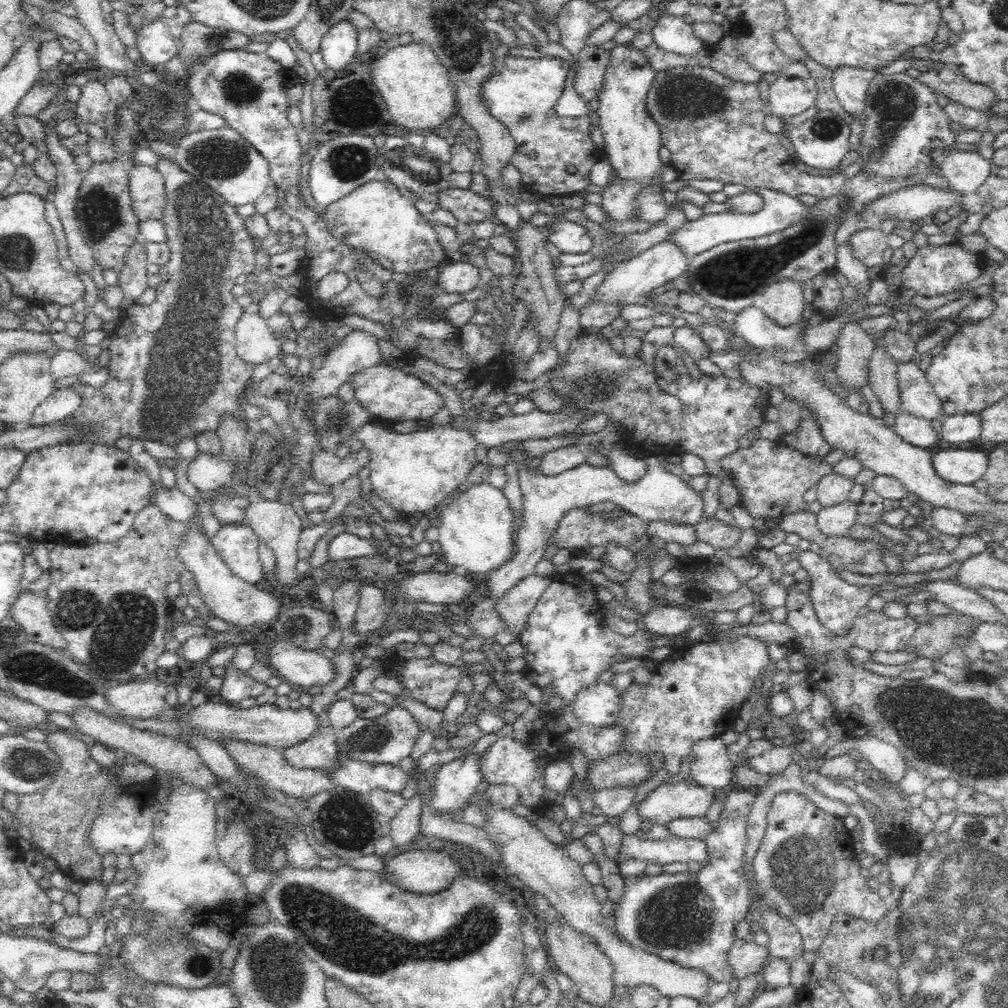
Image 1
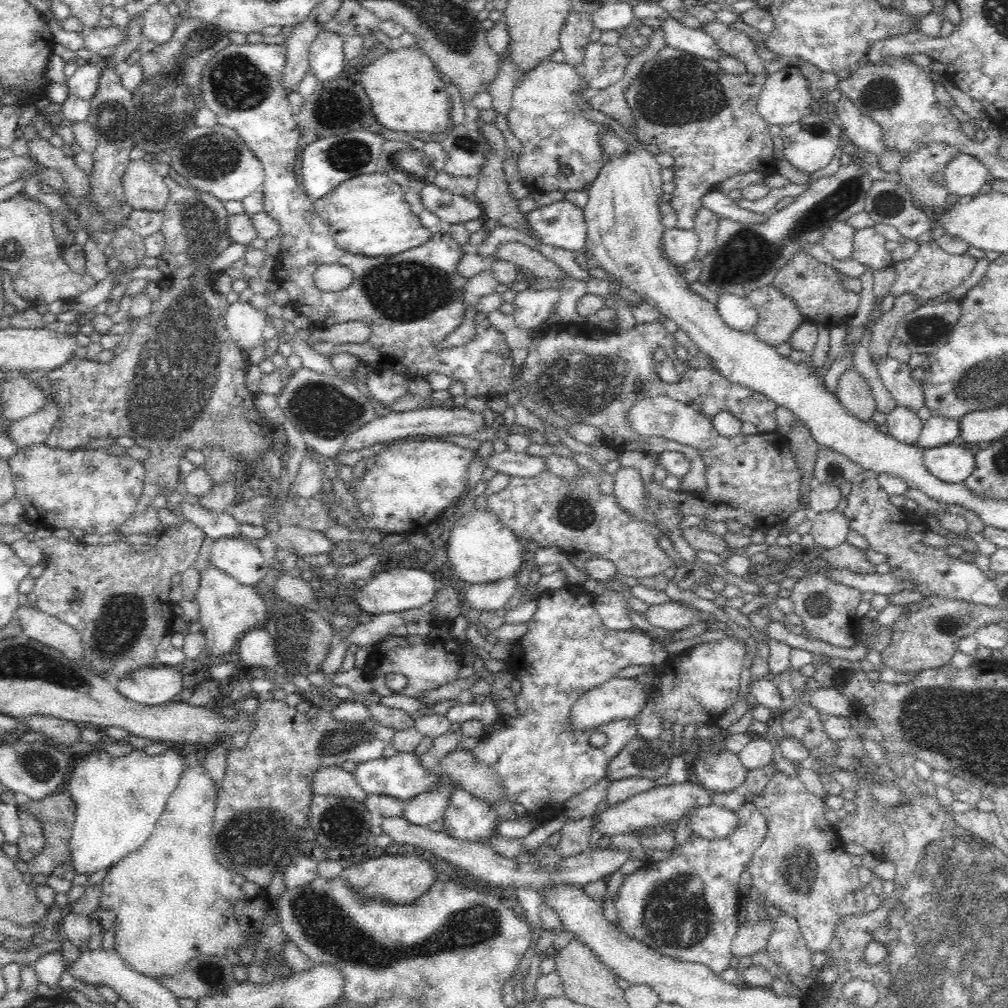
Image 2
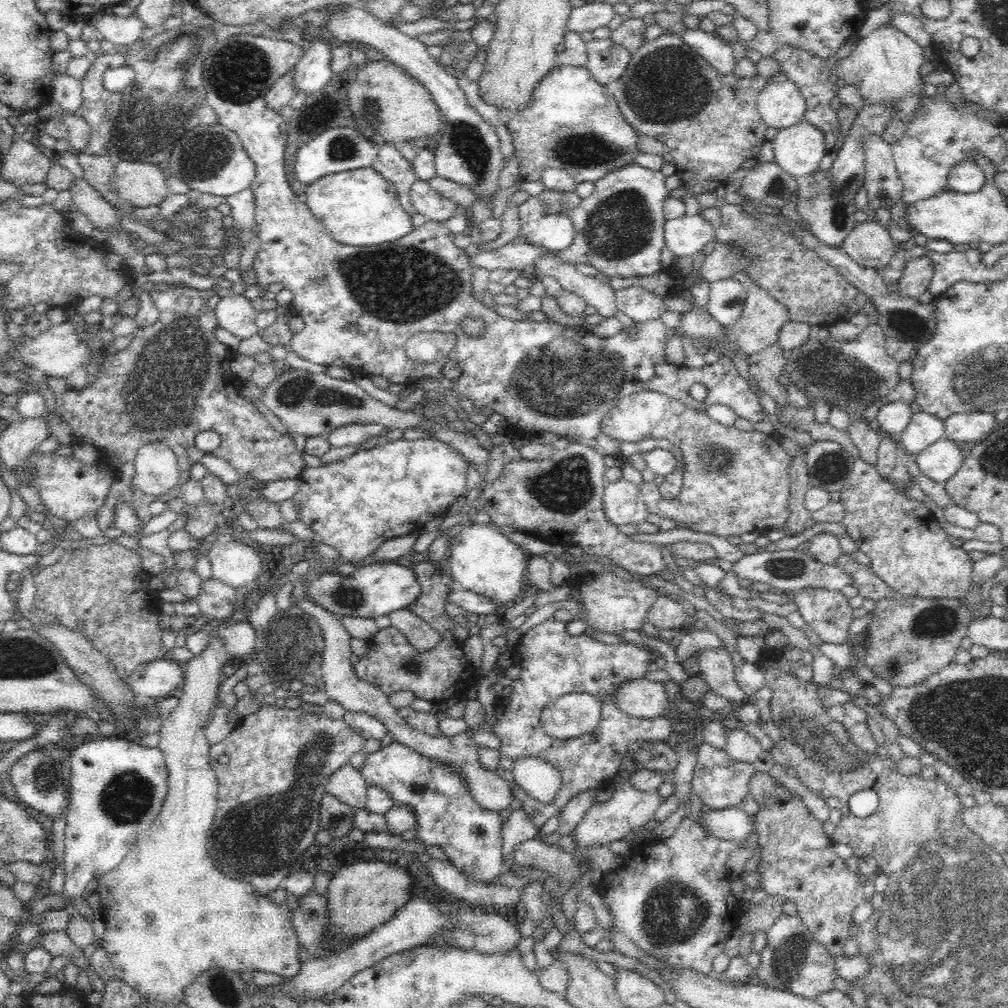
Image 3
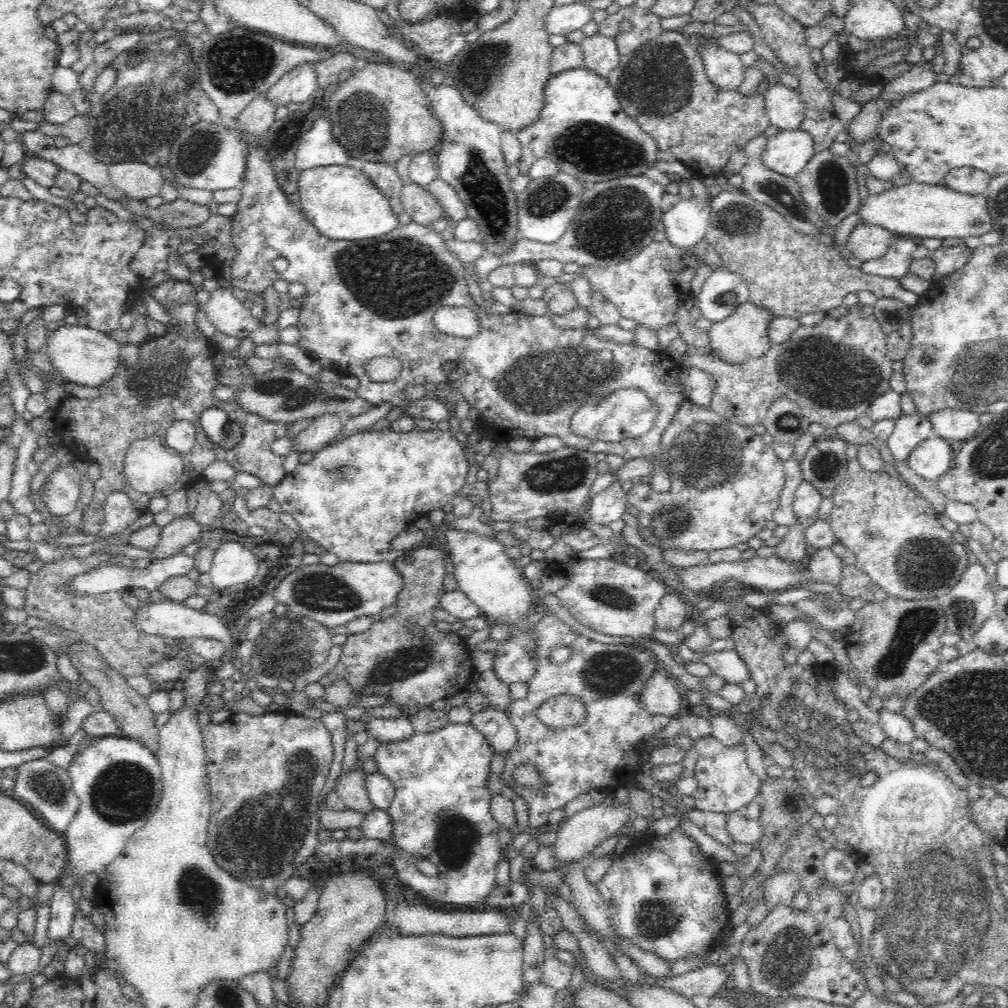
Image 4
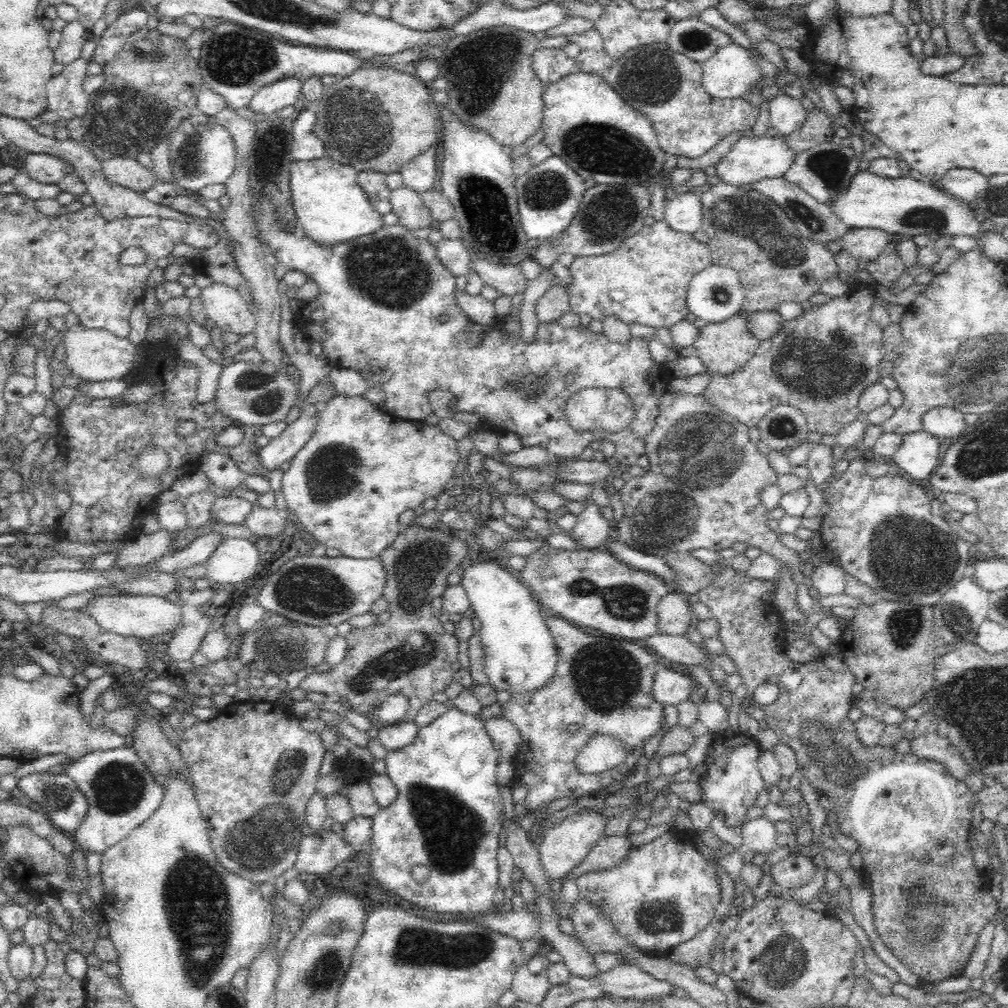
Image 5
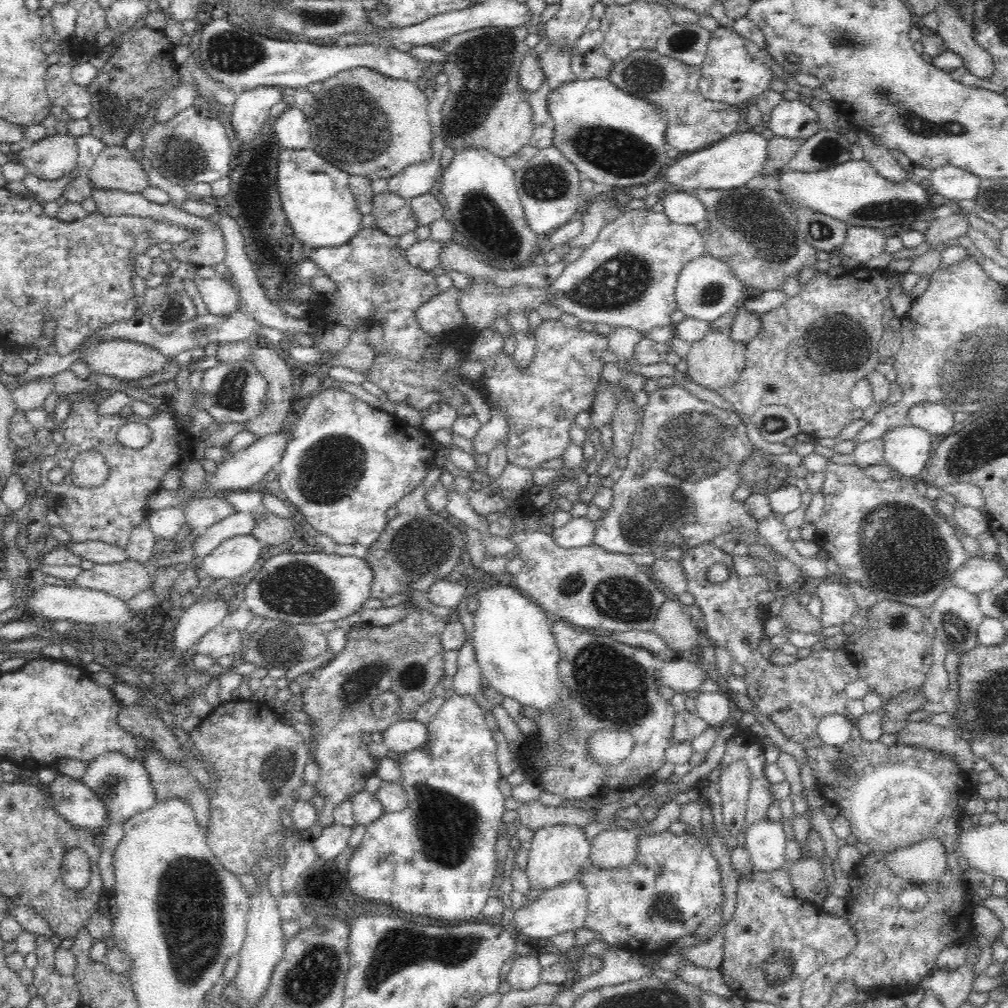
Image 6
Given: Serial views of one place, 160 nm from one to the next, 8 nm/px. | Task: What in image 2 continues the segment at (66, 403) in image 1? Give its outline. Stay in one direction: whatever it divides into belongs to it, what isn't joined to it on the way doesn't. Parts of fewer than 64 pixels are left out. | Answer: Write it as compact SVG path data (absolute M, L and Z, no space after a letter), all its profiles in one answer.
M51 397L38 412L4 425L4 430L20 449L25 449L26 446L32 446L32 444L44 443L46 436L58 422L61 412L61 404Z

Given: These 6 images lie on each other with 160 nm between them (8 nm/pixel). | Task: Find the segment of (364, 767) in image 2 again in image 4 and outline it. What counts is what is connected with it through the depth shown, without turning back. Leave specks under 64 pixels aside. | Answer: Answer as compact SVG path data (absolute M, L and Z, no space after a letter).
M469 723L468 726L448 724L444 730L430 734L413 733L397 742L384 742L372 755L376 772L386 777L394 788L394 797L387 811L392 817L393 833L388 843L393 843L407 856L426 856L438 866L440 874L434 878L424 877L406 857L390 860L398 878L412 890L420 892L428 900L472 906L482 902L497 886L497 867L501 861L502 848L498 841L499 824L490 812L490 789L486 779L490 772L490 760L495 754L492 745Z

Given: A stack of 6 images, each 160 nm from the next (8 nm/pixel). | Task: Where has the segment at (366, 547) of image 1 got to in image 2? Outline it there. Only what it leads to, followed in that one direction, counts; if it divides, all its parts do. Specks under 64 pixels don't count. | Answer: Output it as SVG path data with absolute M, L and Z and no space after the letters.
M288 525L282 527L277 535L264 535L255 545L261 550L261 555L270 561L274 556L274 548L284 548L286 551L295 548L301 556L314 556L331 553L337 543L326 537L323 532Z

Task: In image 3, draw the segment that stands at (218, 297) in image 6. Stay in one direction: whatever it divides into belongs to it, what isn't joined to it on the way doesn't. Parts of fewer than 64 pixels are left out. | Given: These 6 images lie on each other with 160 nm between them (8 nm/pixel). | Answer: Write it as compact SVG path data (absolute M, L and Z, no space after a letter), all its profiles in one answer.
M238 290L222 297L215 307L219 327L241 339L260 334L256 324L258 313L251 300L244 296L244 292L239 293Z

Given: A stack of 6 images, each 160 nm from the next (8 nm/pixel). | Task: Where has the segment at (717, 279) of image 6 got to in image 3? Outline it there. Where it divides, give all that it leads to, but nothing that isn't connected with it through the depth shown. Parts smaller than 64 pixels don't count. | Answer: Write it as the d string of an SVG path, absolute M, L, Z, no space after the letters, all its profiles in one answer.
M736 279L711 282L706 307L722 326L732 326L741 317L745 302L746 289Z

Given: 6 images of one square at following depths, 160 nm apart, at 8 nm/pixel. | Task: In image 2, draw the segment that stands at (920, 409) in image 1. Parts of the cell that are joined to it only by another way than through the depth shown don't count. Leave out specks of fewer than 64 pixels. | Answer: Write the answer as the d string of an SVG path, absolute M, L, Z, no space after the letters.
M888 356L878 366L878 372L886 389L892 393L897 406L917 412L925 406L922 382L912 377L912 367Z

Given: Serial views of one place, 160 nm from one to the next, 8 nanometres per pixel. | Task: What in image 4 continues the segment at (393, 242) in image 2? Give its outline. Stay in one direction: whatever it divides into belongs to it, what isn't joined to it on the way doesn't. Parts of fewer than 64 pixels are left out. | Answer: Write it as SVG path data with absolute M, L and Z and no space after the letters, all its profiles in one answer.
M359 164L304 170L298 189L298 207L326 239L365 241L386 236L401 225L386 195L370 181Z

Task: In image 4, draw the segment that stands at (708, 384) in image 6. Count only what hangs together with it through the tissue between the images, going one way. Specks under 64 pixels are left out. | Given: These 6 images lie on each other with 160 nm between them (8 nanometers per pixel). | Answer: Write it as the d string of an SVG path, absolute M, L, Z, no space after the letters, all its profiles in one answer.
M743 302L737 309L722 322L713 323L707 334L710 337L709 350L716 352L717 358L725 360L730 364L745 363L751 358L760 358L771 347L769 339L769 326L776 317L765 306L760 306L757 302Z

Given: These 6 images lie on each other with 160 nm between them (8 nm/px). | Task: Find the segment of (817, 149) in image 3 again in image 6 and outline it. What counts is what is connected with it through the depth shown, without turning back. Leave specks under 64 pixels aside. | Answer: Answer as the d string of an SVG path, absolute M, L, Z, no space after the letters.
M760 130L732 133L729 138L694 154L681 156L674 166L660 176L666 183L673 184L683 191L694 189L728 190L747 186L750 180L764 174L766 164L770 162L769 141L760 134Z

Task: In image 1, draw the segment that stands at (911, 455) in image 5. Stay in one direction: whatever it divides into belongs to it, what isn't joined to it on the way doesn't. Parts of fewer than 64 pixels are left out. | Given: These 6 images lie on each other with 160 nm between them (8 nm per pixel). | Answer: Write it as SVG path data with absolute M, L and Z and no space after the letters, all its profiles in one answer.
M946 449L931 457L936 474L950 483L968 485L979 481L988 468L989 455L970 449Z

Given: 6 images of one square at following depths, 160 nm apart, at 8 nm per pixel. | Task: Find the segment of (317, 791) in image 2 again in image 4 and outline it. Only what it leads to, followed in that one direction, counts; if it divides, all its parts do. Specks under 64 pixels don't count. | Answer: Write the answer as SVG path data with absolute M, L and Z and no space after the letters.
M355 768L351 770L341 769L340 776L338 776L333 790L338 793L338 797L340 797L340 800L349 811L356 810L369 813L374 809L368 796L367 776L368 774Z

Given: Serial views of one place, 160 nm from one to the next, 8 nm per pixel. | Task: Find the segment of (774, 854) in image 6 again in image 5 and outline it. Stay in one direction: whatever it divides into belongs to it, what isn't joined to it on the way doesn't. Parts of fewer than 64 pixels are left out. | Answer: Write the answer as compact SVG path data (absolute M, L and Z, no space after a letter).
M762 816L749 820L741 825L738 833L745 849L754 850L758 854L768 854L777 849L776 828L769 818Z

